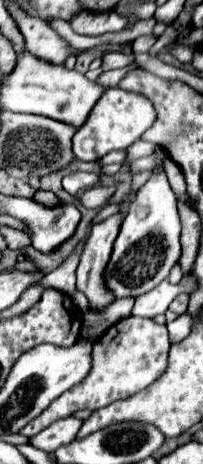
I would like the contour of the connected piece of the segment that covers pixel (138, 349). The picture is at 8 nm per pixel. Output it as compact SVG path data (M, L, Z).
M129 316L125 320L119 320L113 324L105 334L95 342L93 346L93 368L89 376L75 388L61 394L41 416L31 420L21 434L31 438L39 434L43 428L47 428L51 422L59 418L67 418L77 410L99 410L103 406L109 406L115 400L129 398L137 394L139 390L147 388L151 382L155 382L163 370L167 368L168 352L171 346L167 326L155 324L149 318L137 318Z

